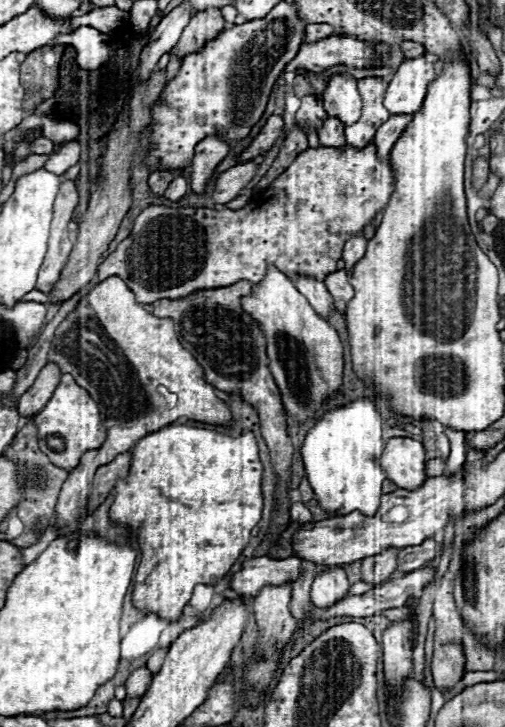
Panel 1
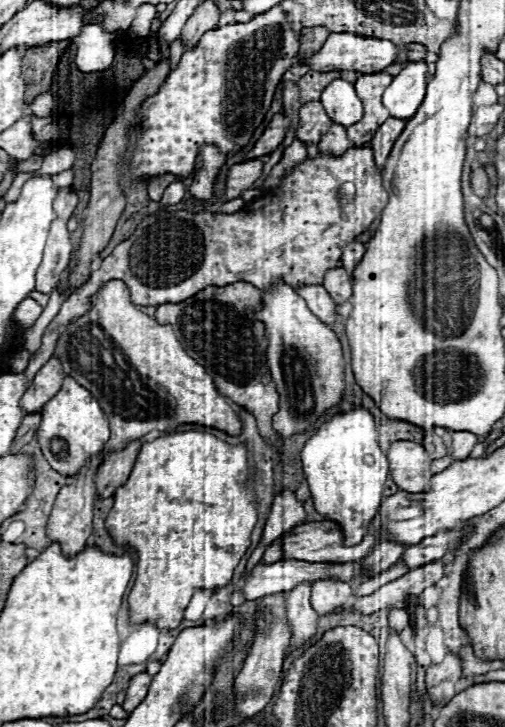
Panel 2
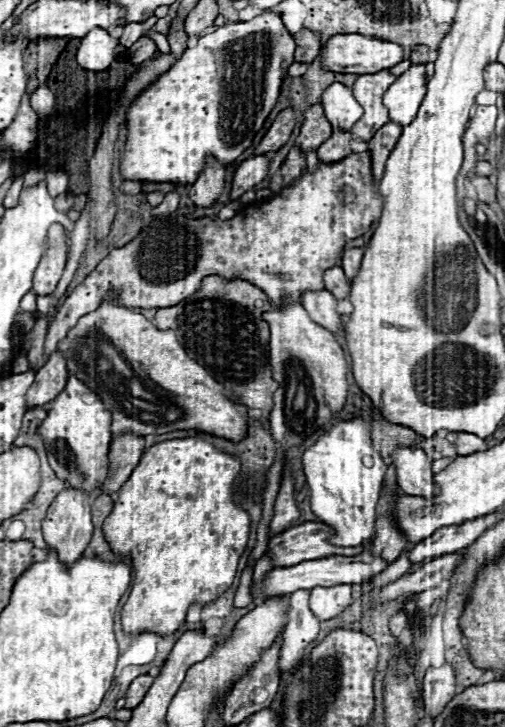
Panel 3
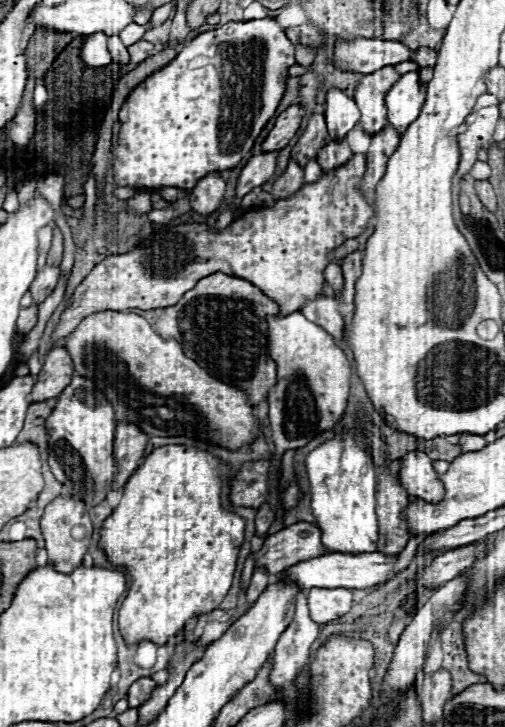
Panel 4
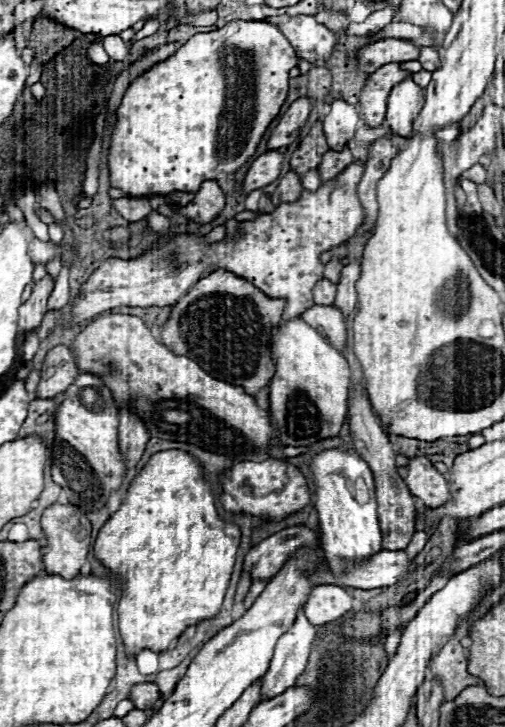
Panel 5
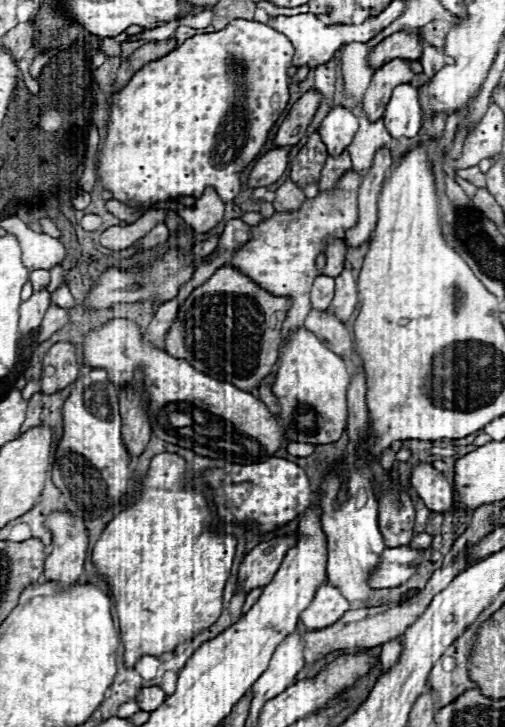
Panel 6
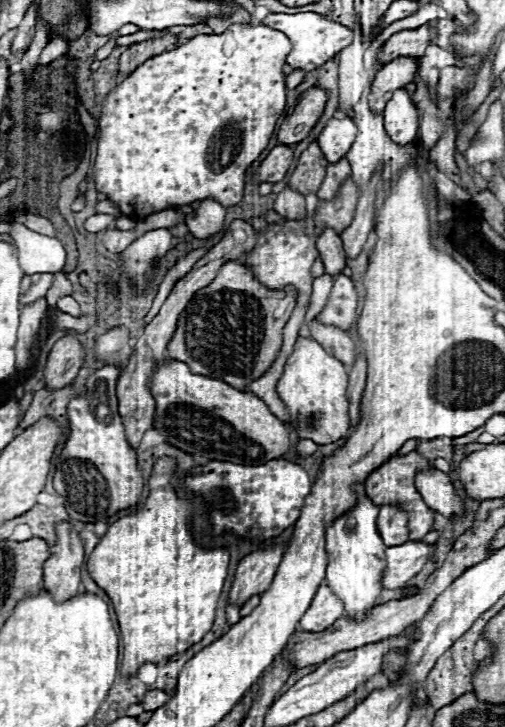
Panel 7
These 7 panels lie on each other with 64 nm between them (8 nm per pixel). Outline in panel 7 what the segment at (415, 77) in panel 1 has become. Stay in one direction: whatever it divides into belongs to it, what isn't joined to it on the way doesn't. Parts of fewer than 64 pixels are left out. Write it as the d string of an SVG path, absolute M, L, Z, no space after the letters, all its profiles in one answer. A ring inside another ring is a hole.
M404 88L394 92L394 96L386 104L382 116L384 116L386 134L392 138L392 142L406 146L416 138L416 130L418 130L416 108Z

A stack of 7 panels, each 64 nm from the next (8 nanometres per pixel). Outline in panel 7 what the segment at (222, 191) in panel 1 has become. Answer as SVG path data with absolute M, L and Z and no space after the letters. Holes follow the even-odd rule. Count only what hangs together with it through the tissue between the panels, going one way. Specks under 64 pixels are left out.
M286 144L274 146L270 150L270 154L258 166L256 180L258 182L272 182L272 184L280 182L286 176L290 164L292 164L292 154L294 154L294 150L290 146L286 146Z

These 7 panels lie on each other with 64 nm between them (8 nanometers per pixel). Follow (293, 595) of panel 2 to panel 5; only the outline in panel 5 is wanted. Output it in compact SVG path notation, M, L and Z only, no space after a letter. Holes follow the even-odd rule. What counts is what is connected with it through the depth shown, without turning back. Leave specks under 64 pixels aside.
M300 610L294 626L278 640L270 668L262 676L260 702L282 694L286 688L296 684L296 678L306 668L310 646L312 640L316 638L316 632L318 628L312 626L304 616L304 610Z

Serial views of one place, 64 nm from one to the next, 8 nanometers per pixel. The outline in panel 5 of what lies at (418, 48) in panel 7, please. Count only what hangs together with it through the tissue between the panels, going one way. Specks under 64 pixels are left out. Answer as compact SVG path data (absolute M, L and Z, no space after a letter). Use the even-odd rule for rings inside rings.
M384 38L374 44L364 46L360 58L362 66L368 74L376 72L380 66L390 64L390 62L408 62L408 60L418 60L420 48L414 46L410 40L404 38Z

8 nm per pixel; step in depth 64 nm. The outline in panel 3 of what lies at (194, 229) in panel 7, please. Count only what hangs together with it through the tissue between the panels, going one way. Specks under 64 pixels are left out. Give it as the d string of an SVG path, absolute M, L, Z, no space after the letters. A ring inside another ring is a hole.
M208 160L206 168L190 188L190 200L200 208L210 208L224 188L224 166L216 160Z

